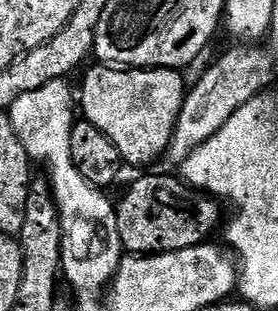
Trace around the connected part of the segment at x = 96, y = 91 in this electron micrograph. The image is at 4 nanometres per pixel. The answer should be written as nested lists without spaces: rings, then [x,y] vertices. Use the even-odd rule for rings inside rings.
[[[104,63],[94,64],[94,69],[84,70],[85,78],[79,85],[79,109],[84,120],[91,122],[115,147],[119,147],[119,155],[126,166],[153,165],[169,152],[169,144],[175,131],[175,123],[179,119],[179,111],[185,102],[187,84],[176,69],[130,69],[128,67],[110,67]]]

